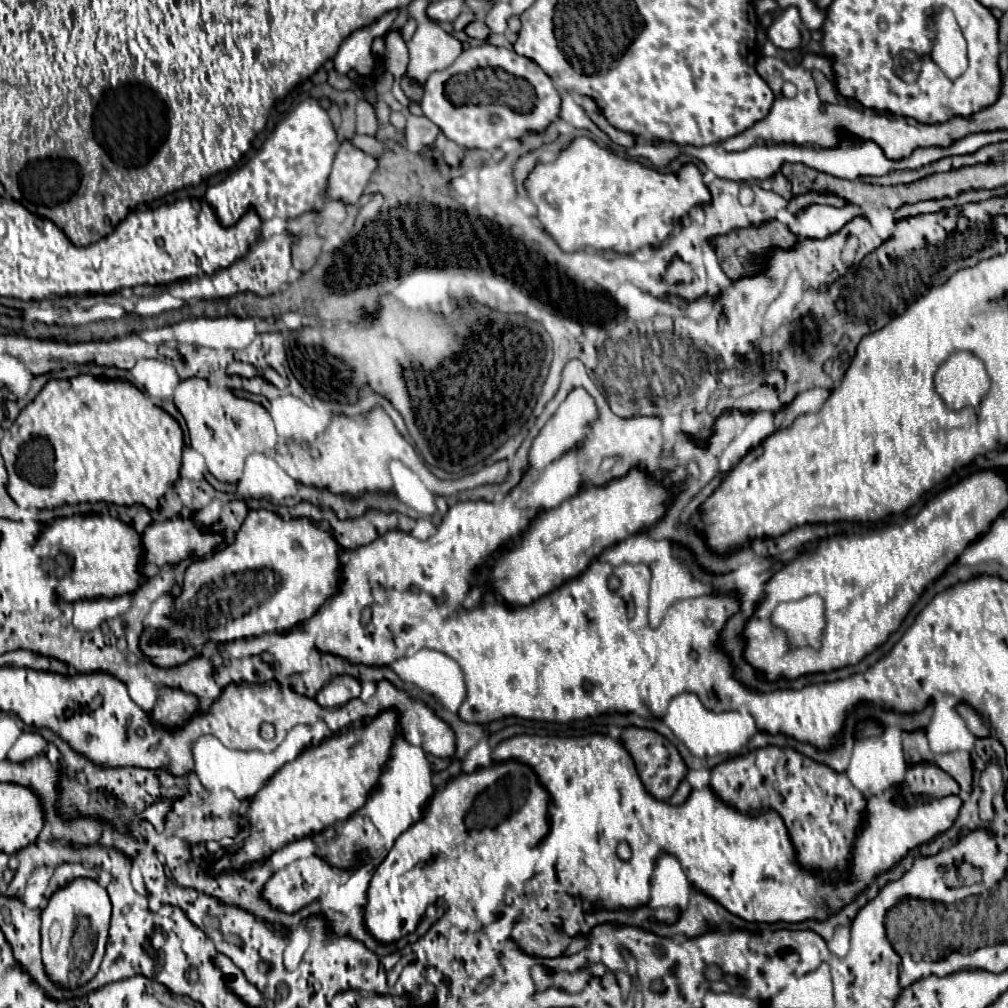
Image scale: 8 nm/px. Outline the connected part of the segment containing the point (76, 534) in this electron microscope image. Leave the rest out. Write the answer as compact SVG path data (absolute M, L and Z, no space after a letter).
M110 513L56 519L44 525L32 551L40 559L54 593L66 601L118 597L136 591L142 583L140 533Z

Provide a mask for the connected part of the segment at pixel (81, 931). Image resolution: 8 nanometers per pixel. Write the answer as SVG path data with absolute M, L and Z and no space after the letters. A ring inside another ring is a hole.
M74 879L48 899L42 909L42 961L56 983L78 987L96 975L106 951L110 915L110 897L94 879Z

